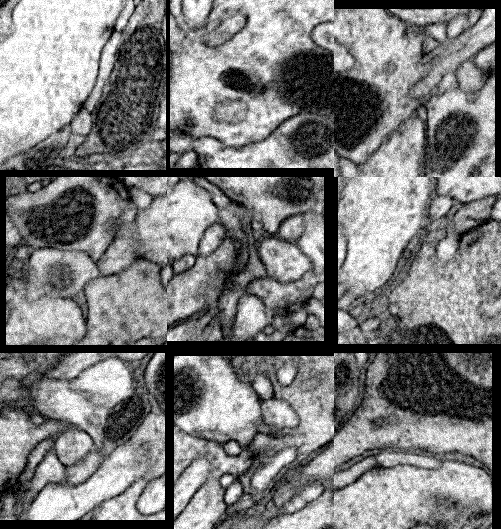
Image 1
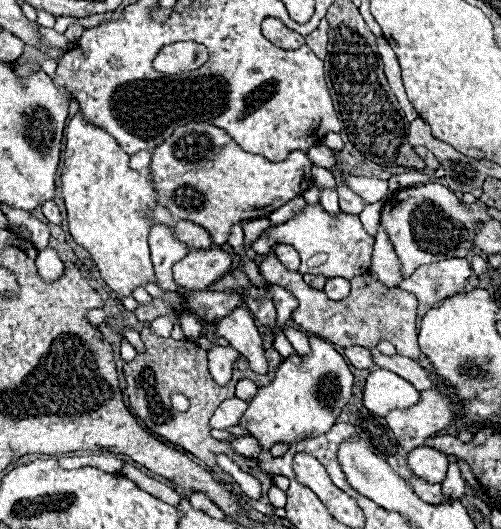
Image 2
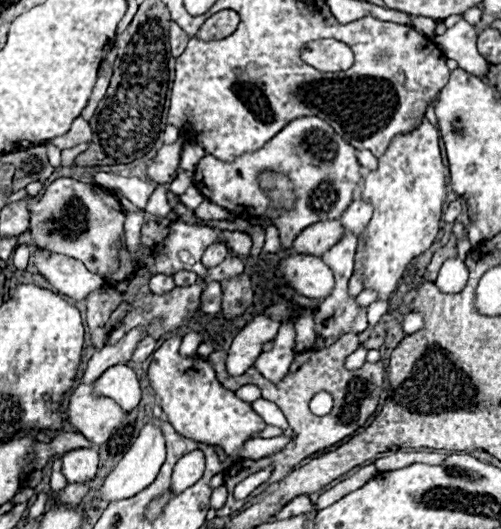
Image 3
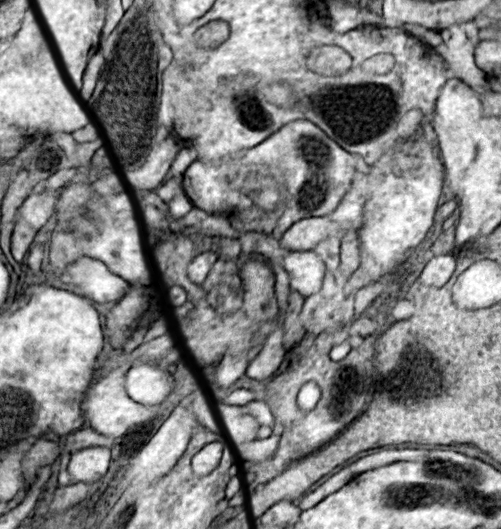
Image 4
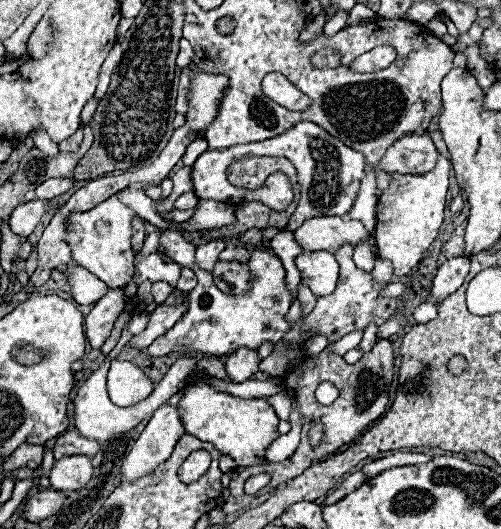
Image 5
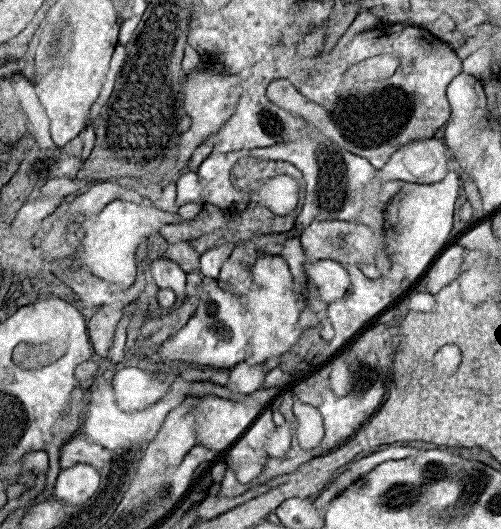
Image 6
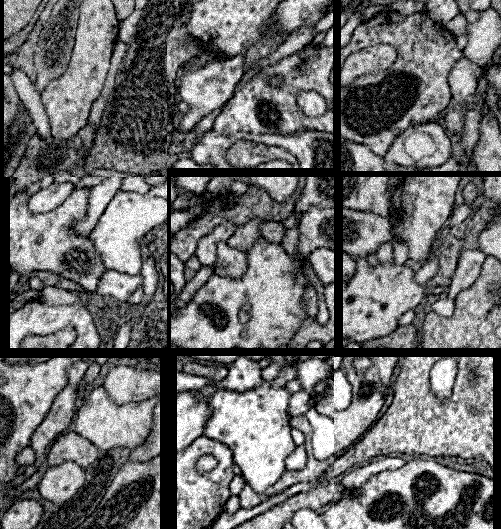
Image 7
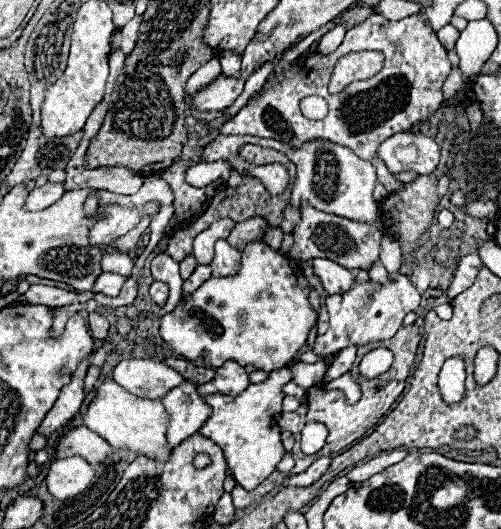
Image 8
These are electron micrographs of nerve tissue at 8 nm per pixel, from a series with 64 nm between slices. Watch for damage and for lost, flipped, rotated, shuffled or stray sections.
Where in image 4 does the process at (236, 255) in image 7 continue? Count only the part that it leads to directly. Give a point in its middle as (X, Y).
(227, 298)

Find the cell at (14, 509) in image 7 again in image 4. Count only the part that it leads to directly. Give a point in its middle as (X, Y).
(65, 497)

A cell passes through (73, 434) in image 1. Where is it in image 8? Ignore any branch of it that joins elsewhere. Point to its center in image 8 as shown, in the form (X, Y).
(68, 477)

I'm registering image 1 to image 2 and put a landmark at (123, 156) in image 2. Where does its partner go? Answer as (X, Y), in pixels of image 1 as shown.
(369, 167)

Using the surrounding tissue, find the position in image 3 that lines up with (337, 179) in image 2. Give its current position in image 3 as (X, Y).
(168, 179)

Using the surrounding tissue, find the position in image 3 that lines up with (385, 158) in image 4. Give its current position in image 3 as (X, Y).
(393, 154)

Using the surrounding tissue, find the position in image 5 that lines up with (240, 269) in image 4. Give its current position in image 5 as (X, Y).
(249, 260)

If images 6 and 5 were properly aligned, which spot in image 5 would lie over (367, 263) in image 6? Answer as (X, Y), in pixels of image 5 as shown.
(360, 255)

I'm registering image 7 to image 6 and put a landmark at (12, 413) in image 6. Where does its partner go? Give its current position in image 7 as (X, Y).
(1, 413)

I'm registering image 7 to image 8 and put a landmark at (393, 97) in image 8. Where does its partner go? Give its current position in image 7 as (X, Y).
(404, 92)

